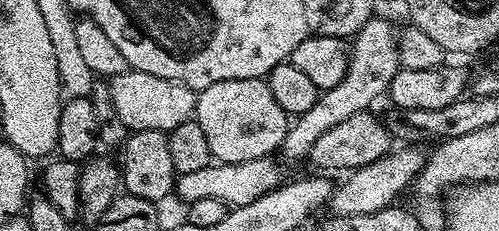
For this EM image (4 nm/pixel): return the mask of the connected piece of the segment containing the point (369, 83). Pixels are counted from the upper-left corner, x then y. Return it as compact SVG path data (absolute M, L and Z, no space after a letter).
M373 17L366 25L362 25L362 29L350 43L346 77L342 77L342 81L338 81L334 89L323 92L316 104L289 126L282 155L288 159L307 160L314 141L318 141L318 137L322 137L326 129L334 129L338 121L346 121L346 117L354 117L354 113L369 110L373 106L371 103L387 92L390 81L401 68L397 38L397 28L392 28L386 20L379 17Z

